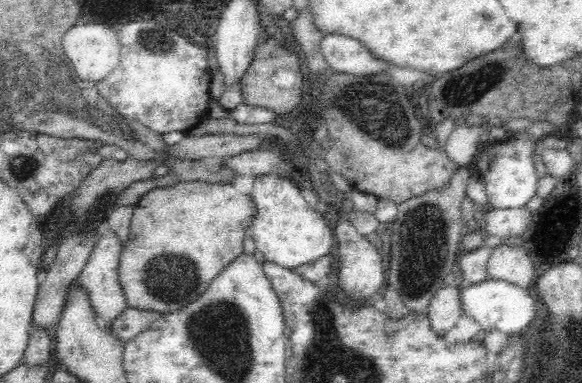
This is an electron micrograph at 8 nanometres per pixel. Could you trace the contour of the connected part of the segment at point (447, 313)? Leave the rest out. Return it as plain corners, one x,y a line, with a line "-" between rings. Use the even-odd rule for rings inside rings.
454,283
445,285
435,292
429,302
426,315
430,319
431,329
444,336
459,321
461,314
461,299
459,290

